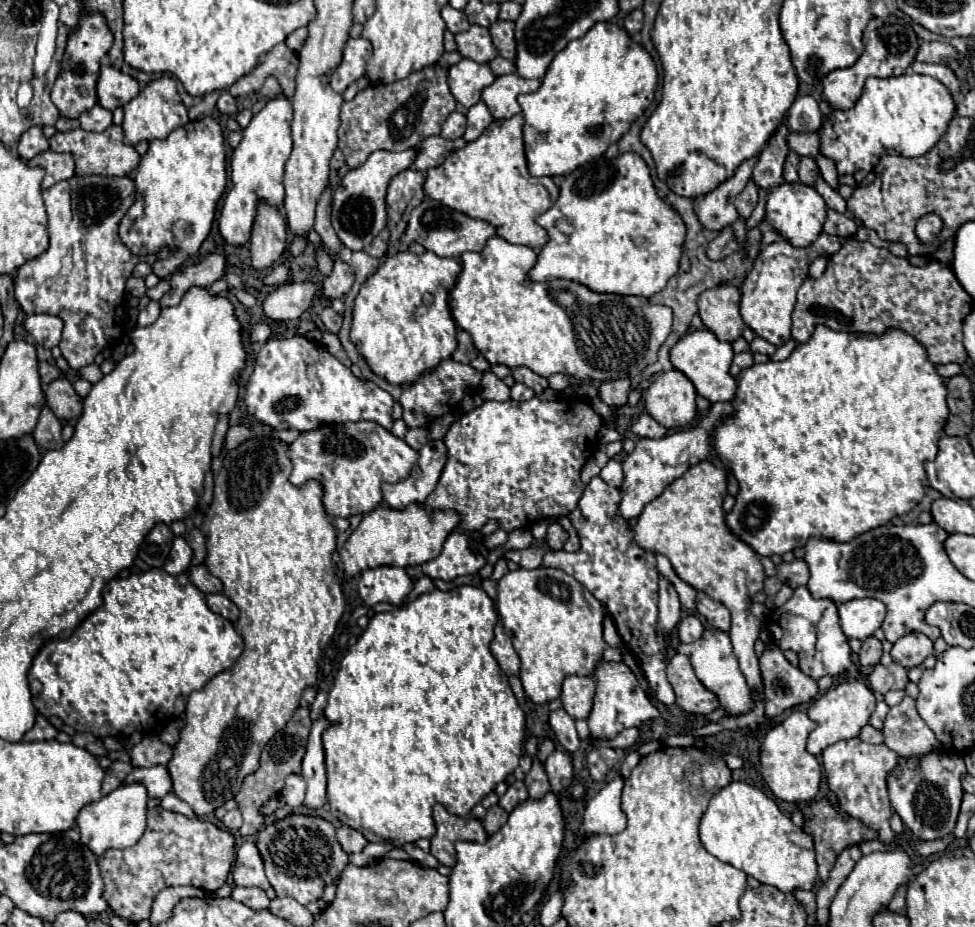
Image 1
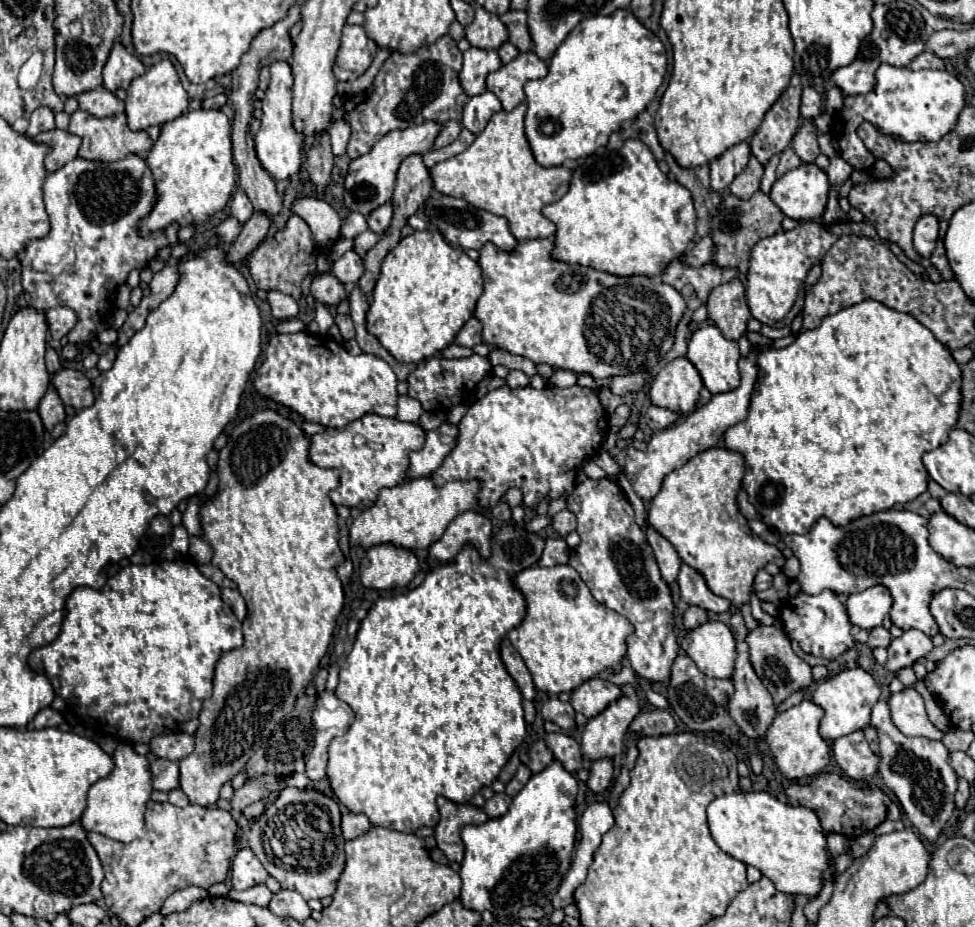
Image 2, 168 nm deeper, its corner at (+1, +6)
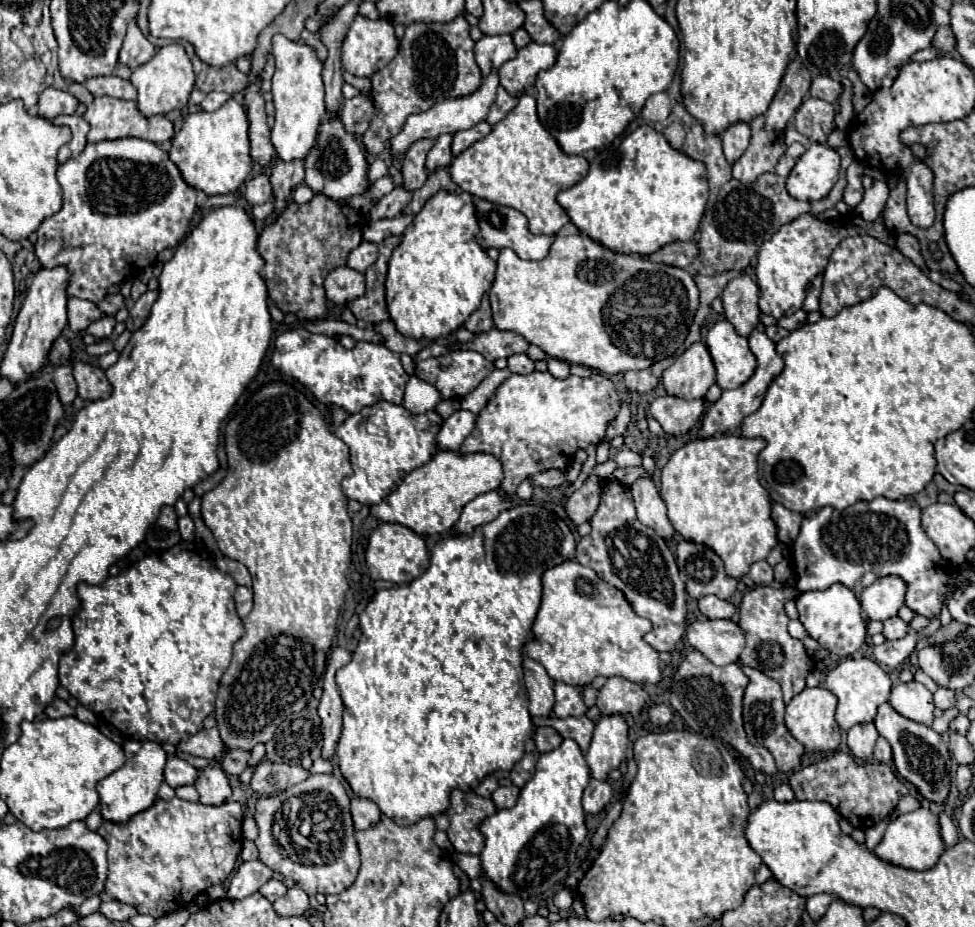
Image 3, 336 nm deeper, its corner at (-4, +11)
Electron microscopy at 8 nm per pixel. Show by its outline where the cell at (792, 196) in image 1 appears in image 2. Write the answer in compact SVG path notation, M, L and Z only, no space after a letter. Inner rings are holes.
M802 163L798 169L788 171L776 179L770 199L782 209L786 217L798 221L816 221L822 217L828 201L830 181L826 171L816 163Z

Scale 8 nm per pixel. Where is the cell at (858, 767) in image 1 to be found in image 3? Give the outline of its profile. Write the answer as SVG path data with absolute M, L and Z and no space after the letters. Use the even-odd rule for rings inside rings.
M859 724L847 732L847 746L859 760L871 760L879 732L873 724Z

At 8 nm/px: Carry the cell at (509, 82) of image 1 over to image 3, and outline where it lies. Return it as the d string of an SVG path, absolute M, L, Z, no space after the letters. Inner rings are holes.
M529 42L525 48L517 52L513 60L507 60L499 68L499 80L501 86L511 94L519 96L529 86L533 86L537 72L547 70L555 64L557 50L551 44L535 44Z

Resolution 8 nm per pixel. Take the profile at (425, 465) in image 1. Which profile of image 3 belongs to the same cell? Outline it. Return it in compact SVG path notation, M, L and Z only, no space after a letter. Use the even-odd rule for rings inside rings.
M457 410L453 412L441 426L441 430L435 436L435 444L437 448L443 450L457 450L461 446L461 442L471 434L475 426L475 414L465 412L465 410Z

